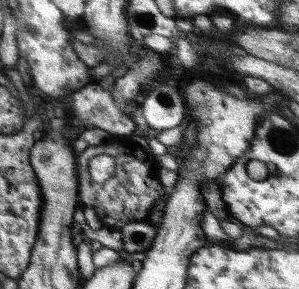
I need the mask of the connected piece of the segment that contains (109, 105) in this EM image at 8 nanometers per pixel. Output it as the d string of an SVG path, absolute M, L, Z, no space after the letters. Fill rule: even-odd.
M91 83L72 93L74 116L83 123L89 123L96 129L104 129L111 136L130 136L135 131L135 122L126 116L115 103L112 92L103 89L99 83Z

